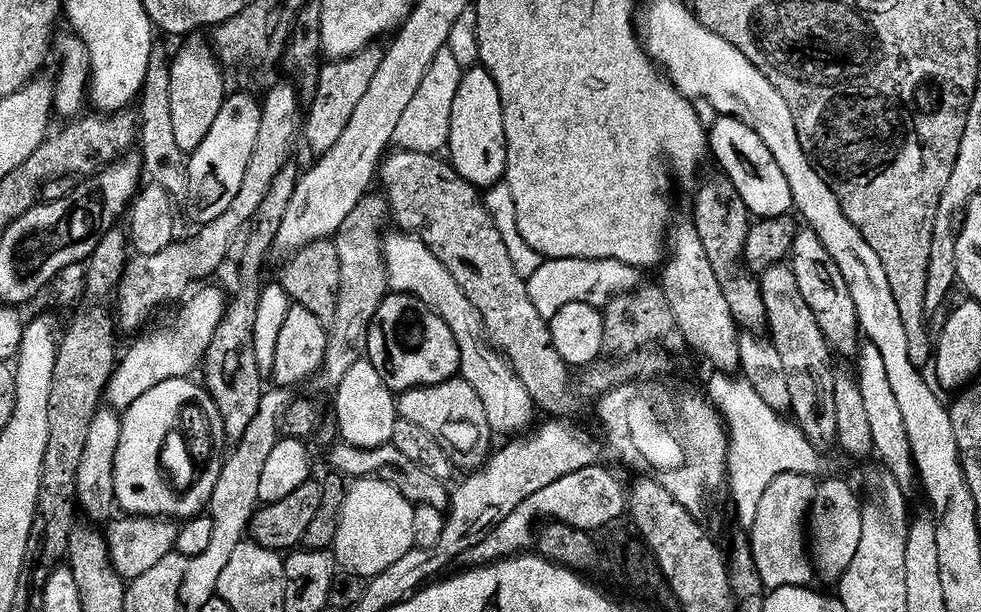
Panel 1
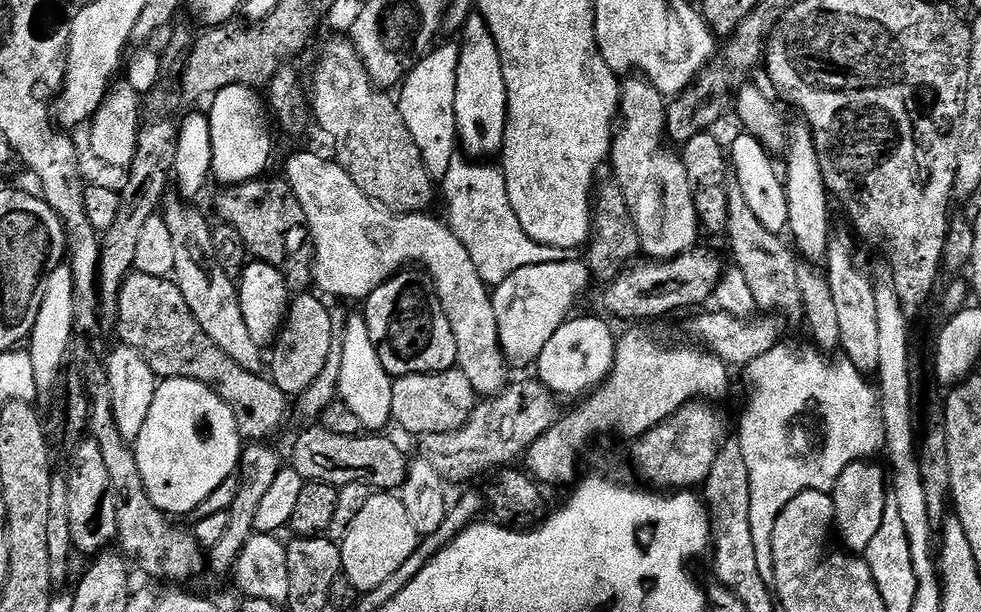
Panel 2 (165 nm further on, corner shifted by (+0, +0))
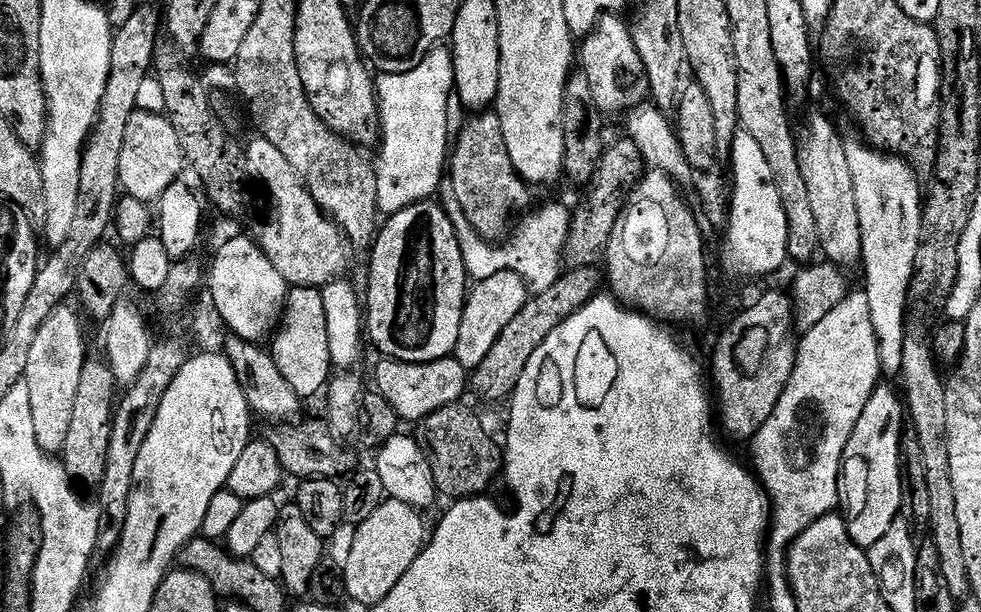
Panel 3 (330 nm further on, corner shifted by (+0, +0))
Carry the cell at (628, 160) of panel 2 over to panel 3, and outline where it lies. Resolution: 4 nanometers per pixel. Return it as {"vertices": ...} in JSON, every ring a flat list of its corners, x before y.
{"vertices":[[609,14,600,17,595,30,583,37,579,45,578,64,586,82,590,82,594,102,598,102,600,111,605,114,625,114,649,99,648,76,644,73,642,58,634,46,631,27,623,15]]}

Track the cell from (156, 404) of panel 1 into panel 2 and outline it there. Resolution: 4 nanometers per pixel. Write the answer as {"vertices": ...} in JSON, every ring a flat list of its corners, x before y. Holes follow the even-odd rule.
{"vertices":[[186,378,161,379,134,451,150,502,165,514,187,517,222,482,233,479,240,467,242,441,230,406,213,388],[200,420,212,420,212,437,200,433]]}

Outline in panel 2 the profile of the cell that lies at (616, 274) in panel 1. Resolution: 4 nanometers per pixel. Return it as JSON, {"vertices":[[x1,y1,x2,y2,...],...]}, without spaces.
{"vertices":[[583,259,546,262,514,270,506,282,495,285,492,292,494,318,498,318,498,338,504,358,513,369,535,365,550,338,573,315,576,303,584,296,594,277]]}

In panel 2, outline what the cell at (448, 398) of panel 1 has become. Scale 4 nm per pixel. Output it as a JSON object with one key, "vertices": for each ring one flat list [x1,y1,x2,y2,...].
{"vertices":[[459,370,430,372,427,376,401,376,392,385,393,421,408,432,457,432,468,421,477,403,470,378]]}

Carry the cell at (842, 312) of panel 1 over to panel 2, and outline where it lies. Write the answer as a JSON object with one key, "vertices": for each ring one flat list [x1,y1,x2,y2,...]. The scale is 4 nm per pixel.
{"vertices":[[796,118,793,124,787,125,786,131,788,134,786,145,788,176,786,172,786,179,784,180,784,193,788,199,788,227,786,232,795,251,801,257,806,258,807,263,820,266,827,261,828,243,834,239,831,224,832,208,828,205,830,193,822,178,822,166,818,162,818,150,814,146,814,134,808,125,808,121,803,118]]}

